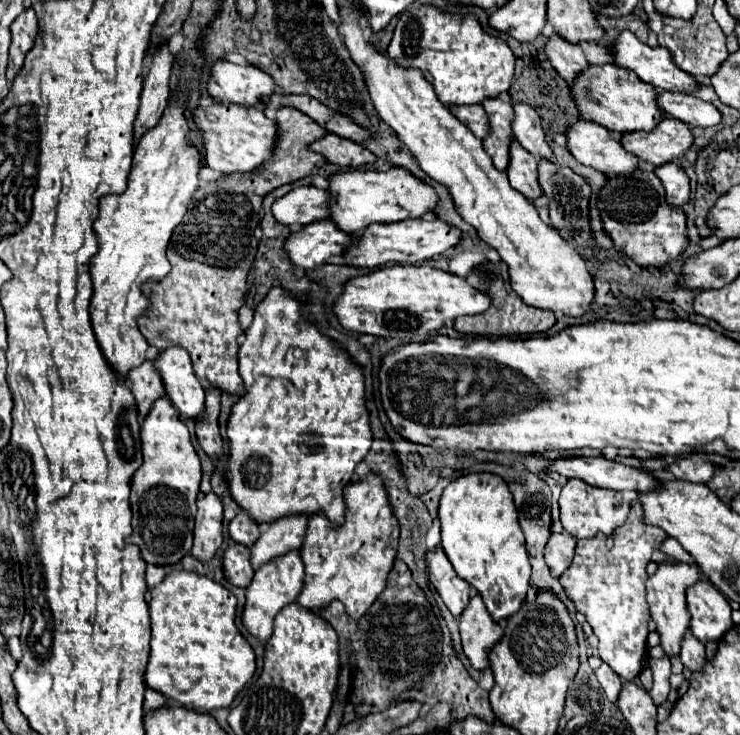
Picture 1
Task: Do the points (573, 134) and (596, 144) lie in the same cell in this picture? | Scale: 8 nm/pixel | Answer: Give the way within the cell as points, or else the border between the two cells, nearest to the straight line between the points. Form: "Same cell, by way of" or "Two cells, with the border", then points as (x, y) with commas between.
Same cell, by way of (584, 140)

